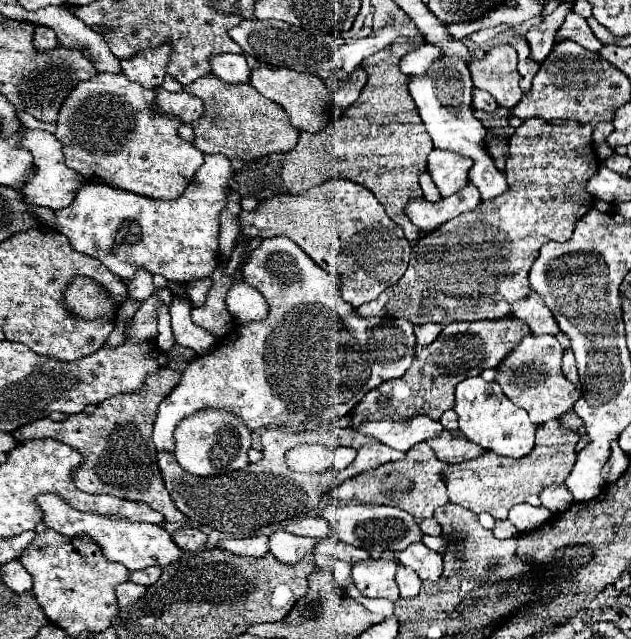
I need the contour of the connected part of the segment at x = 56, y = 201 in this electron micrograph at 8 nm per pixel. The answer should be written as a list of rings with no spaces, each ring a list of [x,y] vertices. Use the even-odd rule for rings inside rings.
[[[28,129],[28,133],[22,137],[22,143],[20,143],[20,145],[34,155],[34,165],[36,165],[36,169],[38,169],[38,177],[34,177],[32,183],[26,183],[26,185],[22,187],[22,197],[24,197],[30,205],[50,207],[50,209],[54,209],[54,211],[68,207],[68,205],[74,201],[78,189],[84,185],[84,179],[82,179],[82,175],[78,175],[74,169],[66,167],[60,141],[58,141],[54,135],[46,133],[46,131]]]

